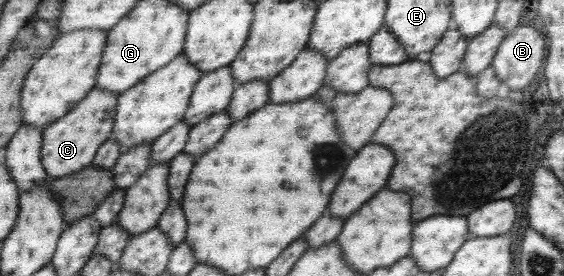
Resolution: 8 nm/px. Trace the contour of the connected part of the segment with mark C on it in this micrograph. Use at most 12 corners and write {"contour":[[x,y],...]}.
{"contour":[[94,87],[42,130],[50,179],[92,164],[112,136],[116,96]]}

